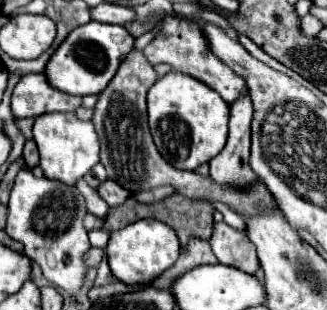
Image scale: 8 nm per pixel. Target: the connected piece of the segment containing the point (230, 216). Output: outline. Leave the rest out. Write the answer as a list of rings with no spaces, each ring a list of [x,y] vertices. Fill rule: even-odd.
[[[210,201],[210,203],[212,203],[212,207],[214,207],[216,211],[220,211],[220,213],[224,215],[224,221],[226,221],[228,225],[244,231],[244,219],[242,219],[236,211],[232,211],[228,205],[224,205],[224,203],[220,203],[220,201]]]

